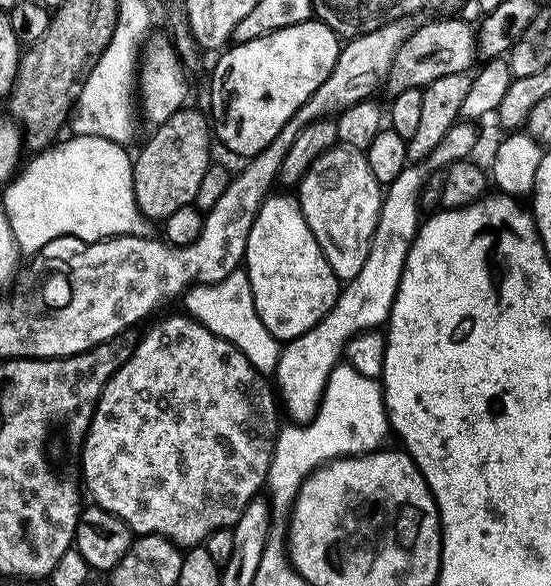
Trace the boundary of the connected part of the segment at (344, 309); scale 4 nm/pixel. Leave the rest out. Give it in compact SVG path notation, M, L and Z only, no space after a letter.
M407 164L400 176L396 176L396 180L385 187L382 211L376 224L376 232L372 236L368 260L364 260L364 268L360 268L360 272L356 272L356 276L339 289L332 309L311 330L281 347L276 371L276 390L280 395L281 405L285 411L287 408L290 412L291 423L313 422L322 404L322 396L326 393L330 373L345 355L346 345L358 334L373 331L389 319L402 279L402 269L420 225L418 194L428 181L428 175L422 169L421 165Z

